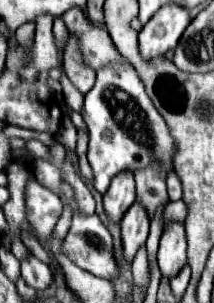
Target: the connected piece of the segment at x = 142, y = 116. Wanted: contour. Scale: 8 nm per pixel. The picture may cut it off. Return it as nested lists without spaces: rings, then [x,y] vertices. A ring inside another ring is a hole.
[[[122,63],[120,67],[108,65],[96,71],[96,85],[84,95],[82,117],[90,131],[88,161],[94,171],[94,187],[98,193],[104,195],[116,175],[124,171],[136,173],[140,169],[146,169],[146,165],[150,165],[152,161],[158,161],[168,169],[168,195],[182,197],[182,183],[174,169],[174,137],[170,135],[168,123],[148,99],[140,77],[128,63]]]

